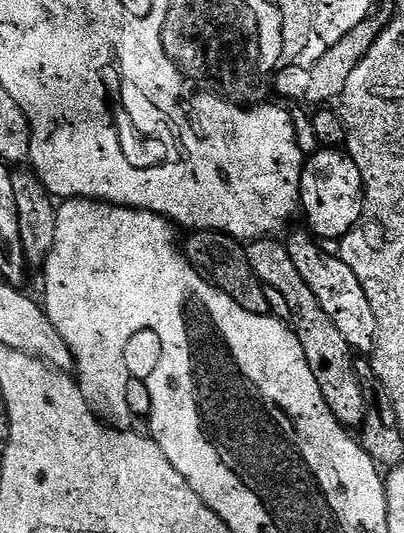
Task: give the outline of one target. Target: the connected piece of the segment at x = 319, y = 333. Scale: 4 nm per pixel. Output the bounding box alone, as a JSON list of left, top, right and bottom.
[245,240,367,428]

